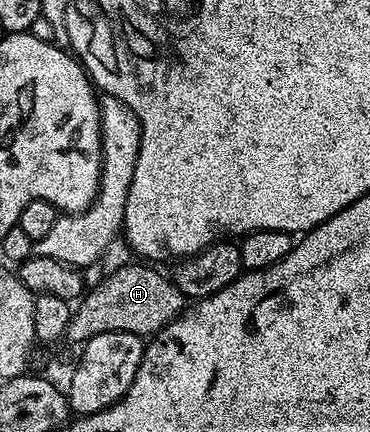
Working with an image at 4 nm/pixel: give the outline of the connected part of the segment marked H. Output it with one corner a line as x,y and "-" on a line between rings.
131,263
127,267
119,267
119,271
115,271
115,275
109,275
107,279
103,279
103,283
92,286
76,302
75,308
70,315
70,323
64,334
65,341
84,343
104,333
131,333
135,337
149,339
163,327
167,327
167,323
171,323
176,317
181,316
186,308
187,299
181,294
179,287
175,287
175,283
166,274
164,277
157,270
160,268
149,263
141,263
145,265
137,264

